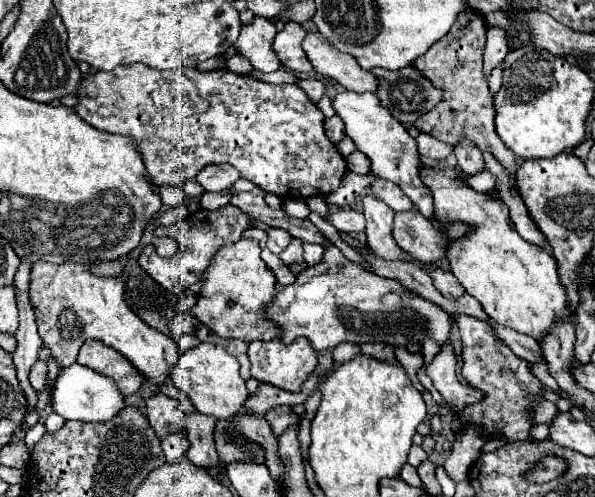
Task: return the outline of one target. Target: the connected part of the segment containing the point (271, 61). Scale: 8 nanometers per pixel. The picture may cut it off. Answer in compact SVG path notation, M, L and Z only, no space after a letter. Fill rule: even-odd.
M256 17L250 27L240 29L240 37L236 39L236 49L240 55L244 55L254 69L262 73L272 73L282 67L278 61L278 55L272 49L276 37L276 27L272 21L264 17Z

